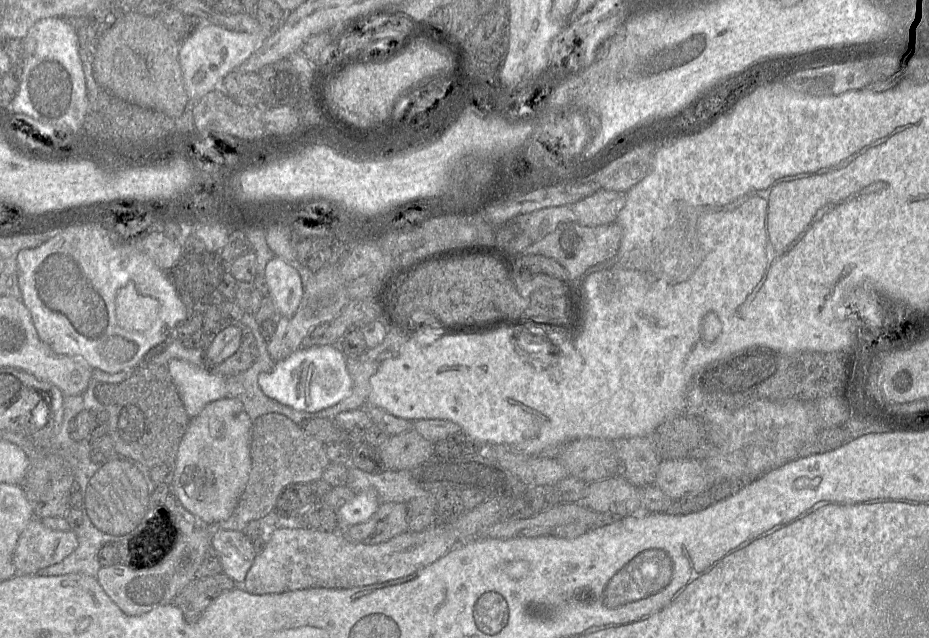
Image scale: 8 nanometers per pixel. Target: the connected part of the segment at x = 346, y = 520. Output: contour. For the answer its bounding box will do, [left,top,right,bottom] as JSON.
[338,490,381,527]

